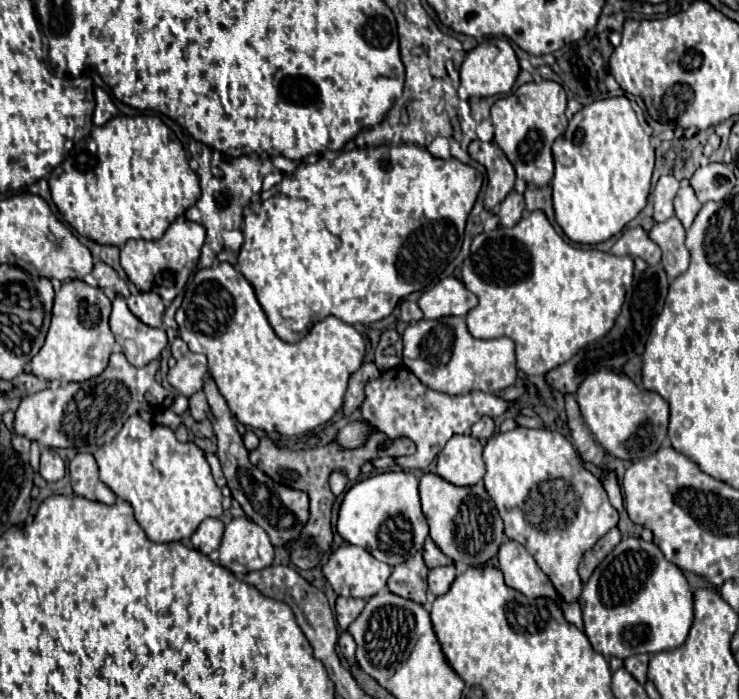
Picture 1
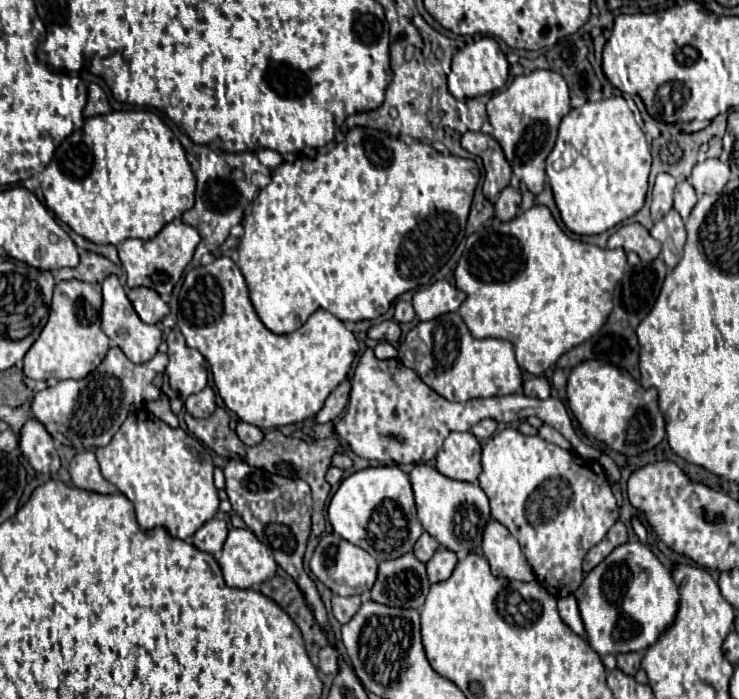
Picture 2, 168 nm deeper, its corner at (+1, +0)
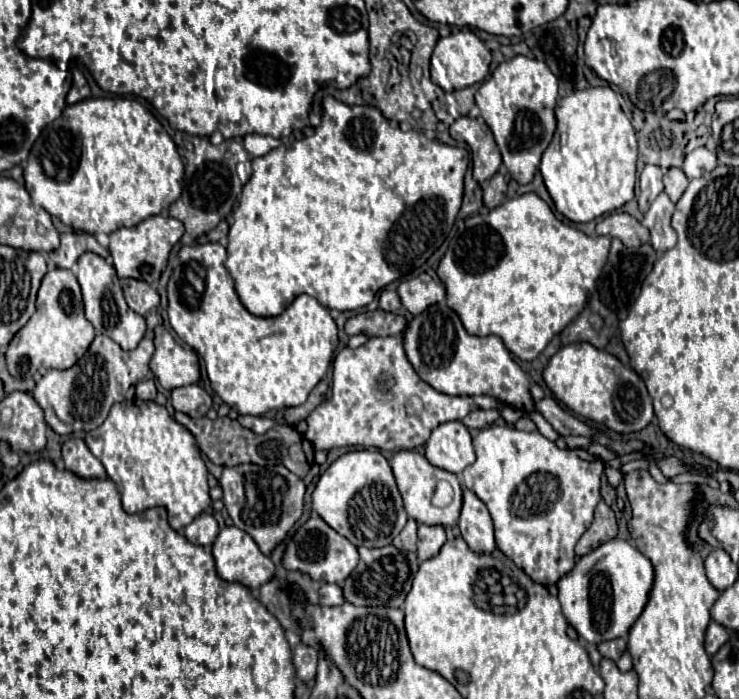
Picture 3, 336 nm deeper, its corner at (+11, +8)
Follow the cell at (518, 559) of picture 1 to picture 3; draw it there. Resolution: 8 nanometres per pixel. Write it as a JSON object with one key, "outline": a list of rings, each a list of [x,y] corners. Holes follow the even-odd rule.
{"outline":[[[465,486],[457,526],[461,530],[463,540],[473,552],[491,554],[497,548],[493,542],[493,522],[489,518],[489,512],[485,510],[485,504]]]}

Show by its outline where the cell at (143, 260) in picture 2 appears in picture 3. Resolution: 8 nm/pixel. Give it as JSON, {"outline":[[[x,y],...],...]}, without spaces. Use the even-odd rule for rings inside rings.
{"outline":[[[149,216],[147,220],[139,222],[131,228],[119,228],[109,234],[109,252],[113,256],[113,264],[117,268],[119,278],[137,278],[145,280],[149,284],[157,282],[161,272],[167,266],[167,258],[171,248],[177,244],[177,240],[183,236],[185,228],[179,220],[171,216]]]}

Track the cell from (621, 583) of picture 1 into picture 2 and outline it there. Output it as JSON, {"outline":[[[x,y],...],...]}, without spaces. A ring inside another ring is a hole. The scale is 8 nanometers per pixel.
{"outline":[[[641,542],[617,546],[585,576],[575,598],[585,624],[585,638],[599,656],[647,650],[675,622],[679,610],[679,590],[671,572]]]}

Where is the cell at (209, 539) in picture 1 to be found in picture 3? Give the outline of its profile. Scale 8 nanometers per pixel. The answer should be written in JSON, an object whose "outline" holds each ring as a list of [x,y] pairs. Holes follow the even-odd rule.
{"outline":[[[201,514],[197,516],[187,528],[185,528],[185,536],[187,540],[191,540],[193,544],[199,544],[199,546],[211,546],[215,542],[219,534],[219,526],[217,526],[217,520],[211,516],[211,514]]]}

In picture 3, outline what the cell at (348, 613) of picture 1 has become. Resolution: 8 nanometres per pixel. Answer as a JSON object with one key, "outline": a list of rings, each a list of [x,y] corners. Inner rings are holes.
{"outline":[[[323,584],[319,588],[319,604],[323,606],[341,606],[345,598],[341,598],[341,588],[337,584]]]}

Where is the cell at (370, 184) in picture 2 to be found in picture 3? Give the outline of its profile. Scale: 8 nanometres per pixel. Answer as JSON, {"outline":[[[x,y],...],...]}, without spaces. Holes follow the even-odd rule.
{"outline":[[[323,96],[321,106],[323,106],[321,124],[315,128],[313,136],[307,136],[291,146],[279,146],[279,148],[271,150],[269,154],[251,160],[253,174],[251,174],[249,182],[243,186],[239,206],[233,212],[233,224],[229,228],[229,244],[227,244],[229,258],[225,262],[225,268],[229,270],[229,274],[235,282],[239,300],[255,316],[277,316],[299,294],[309,294],[309,296],[317,298],[317,302],[321,306],[335,308],[335,310],[357,310],[357,308],[367,306],[383,286],[391,284],[397,278],[411,276],[417,268],[421,268],[427,262],[427,258],[443,244],[443,240],[449,234],[449,230],[453,228],[455,216],[461,208],[463,176],[465,176],[465,170],[469,164],[467,150],[443,144],[439,140],[429,140],[419,130],[391,128],[387,118],[375,106],[367,106],[367,104],[349,106],[345,102],[335,100],[333,96]]]}

